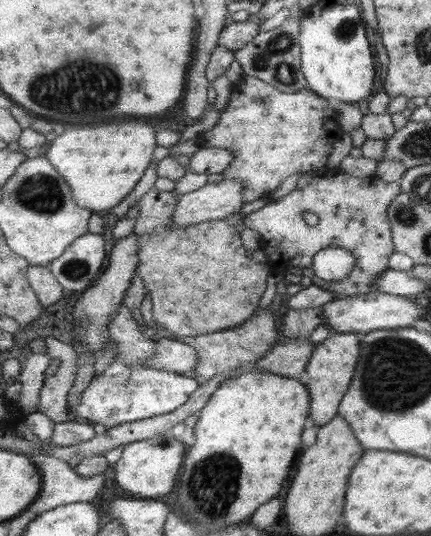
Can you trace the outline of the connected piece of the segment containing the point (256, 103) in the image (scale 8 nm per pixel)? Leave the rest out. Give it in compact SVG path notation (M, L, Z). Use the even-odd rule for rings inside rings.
M241 74L233 83L225 108L219 113L219 121L196 139L199 146L225 148L231 151L232 161L221 171L222 178L243 180L242 200L250 202L258 199L263 192L272 192L284 178L296 172L322 170L333 143L343 134L336 121L337 113L330 101L313 94L308 88L294 93L279 92L262 80Z

